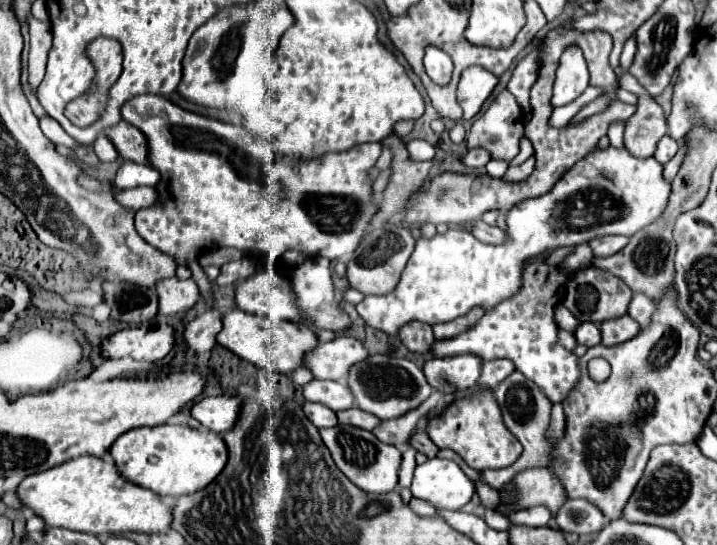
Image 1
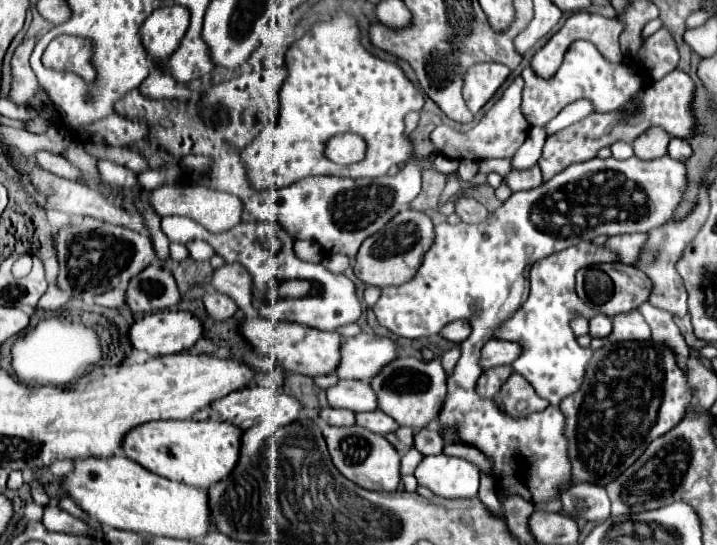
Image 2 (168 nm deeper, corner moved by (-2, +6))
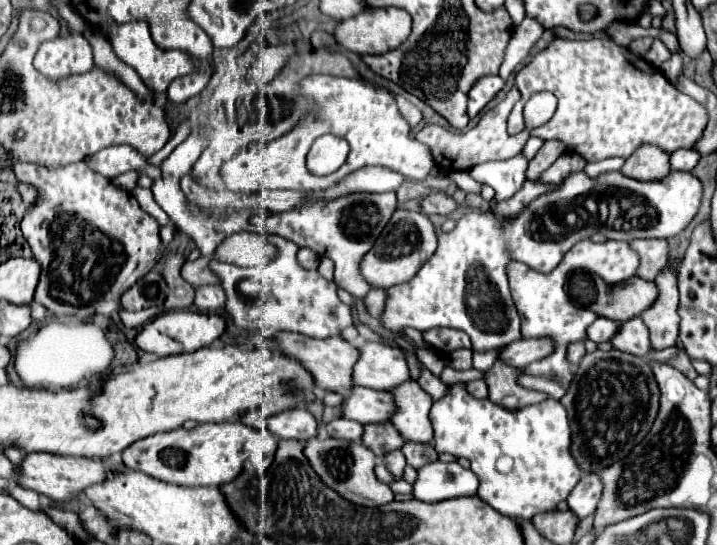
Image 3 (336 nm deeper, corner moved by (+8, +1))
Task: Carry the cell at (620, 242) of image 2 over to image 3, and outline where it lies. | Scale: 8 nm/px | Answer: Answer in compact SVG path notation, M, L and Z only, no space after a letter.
M633 240L631 246L641 256L639 276L645 280L655 280L661 270L669 264L669 244L667 240Z

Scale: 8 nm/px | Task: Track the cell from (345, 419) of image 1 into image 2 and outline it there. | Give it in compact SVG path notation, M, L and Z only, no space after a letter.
M375 409L371 413L355 413L355 419L357 419L357 425L361 425L361 427L373 431L373 433L381 433L381 435L391 433L399 427L389 415L385 415L379 409Z

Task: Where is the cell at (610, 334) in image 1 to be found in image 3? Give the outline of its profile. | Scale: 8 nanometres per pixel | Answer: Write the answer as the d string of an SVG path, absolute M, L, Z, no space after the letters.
M633 318L633 320L623 322L617 338L613 338L611 342L617 350L633 354L633 356L645 356L651 350L649 328L643 324L641 318Z

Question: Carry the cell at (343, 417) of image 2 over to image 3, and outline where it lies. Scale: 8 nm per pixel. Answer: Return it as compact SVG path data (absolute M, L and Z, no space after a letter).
M339 418L327 424L327 432L331 438L341 438L341 440L349 440L355 442L361 438L363 434L363 424L347 420L347 418Z

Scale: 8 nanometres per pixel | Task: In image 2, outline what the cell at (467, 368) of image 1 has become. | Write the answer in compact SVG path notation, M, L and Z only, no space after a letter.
M491 339L481 349L479 365L483 365L483 369L491 369L497 365L511 365L519 357L519 353L521 353L519 345L515 345L515 343Z

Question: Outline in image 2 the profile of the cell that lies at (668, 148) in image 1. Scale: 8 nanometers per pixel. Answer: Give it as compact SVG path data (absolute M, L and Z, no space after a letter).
M677 137L671 139L669 157L677 159L677 161L685 161L689 155L691 155L691 147L689 147L689 143L685 139L677 139Z

